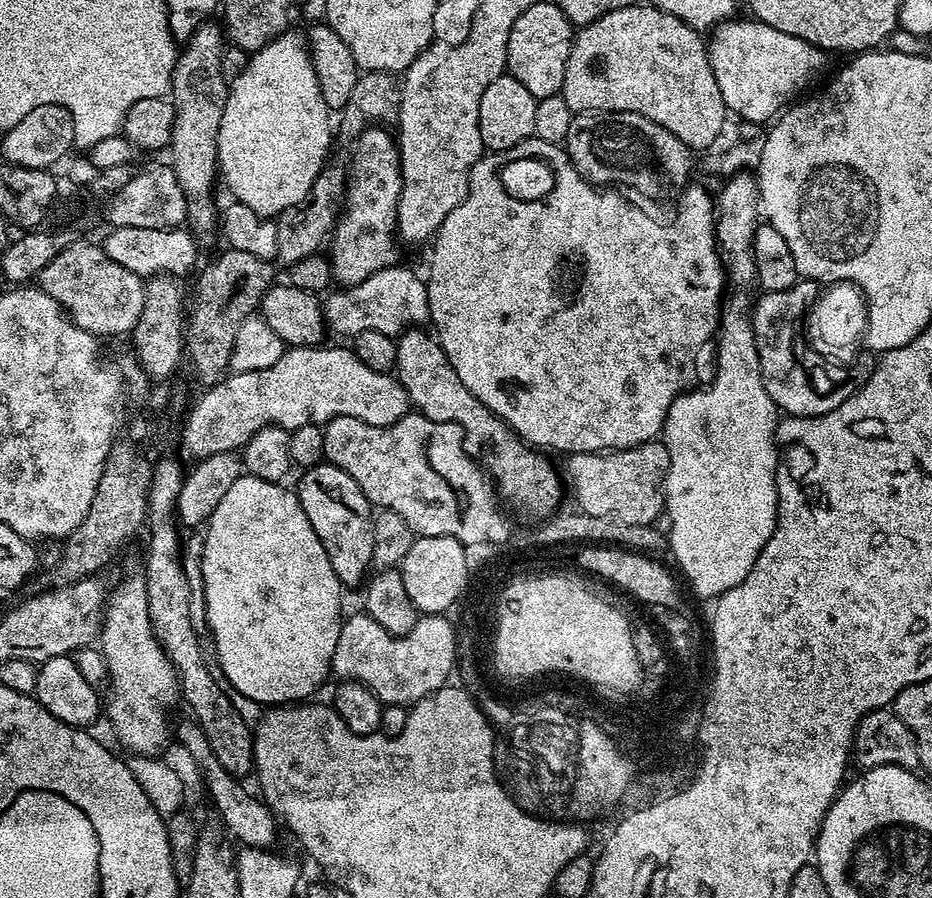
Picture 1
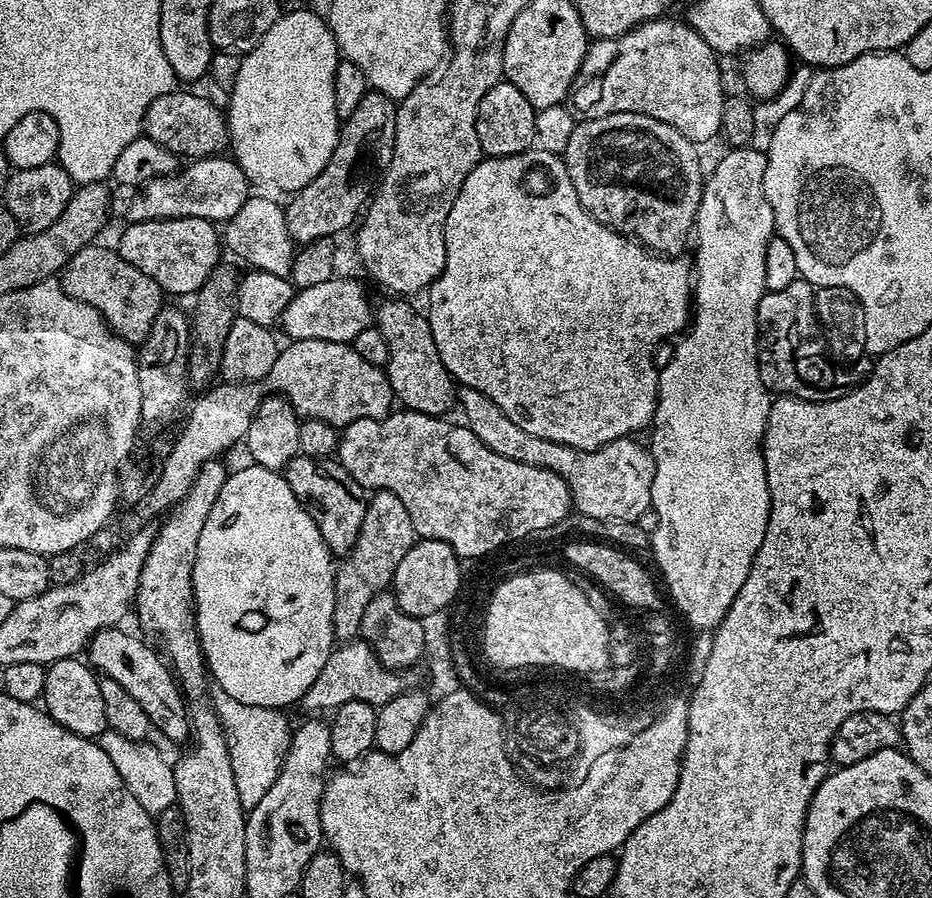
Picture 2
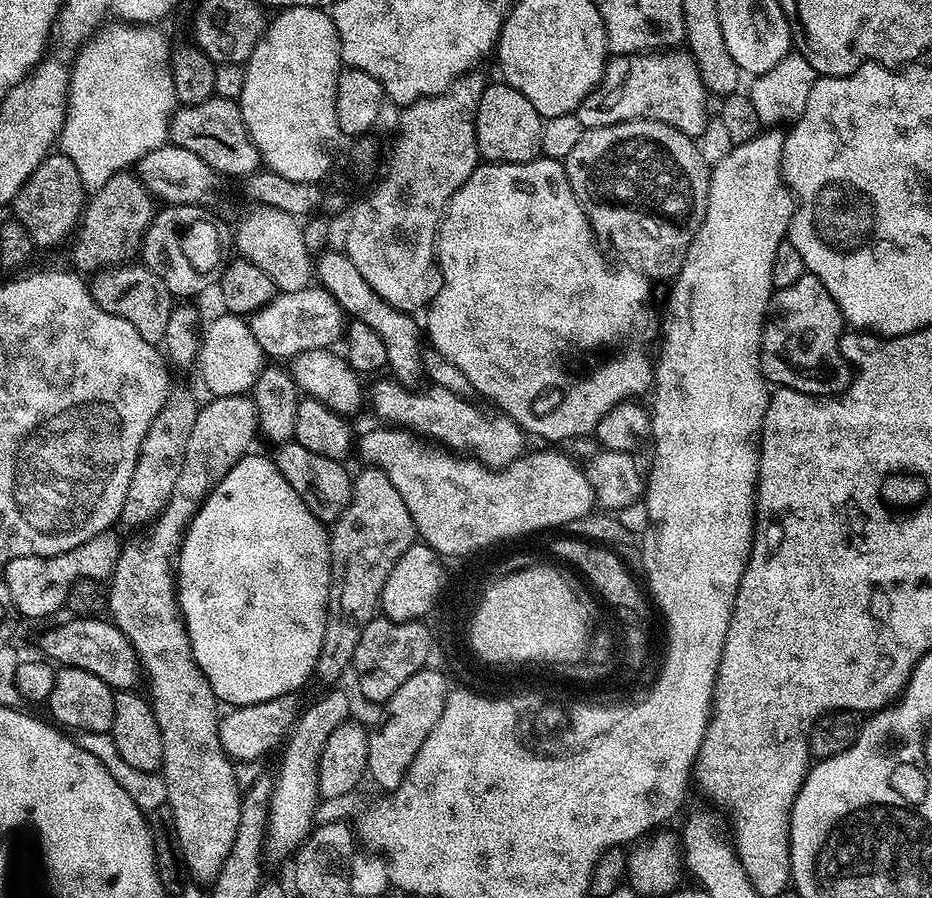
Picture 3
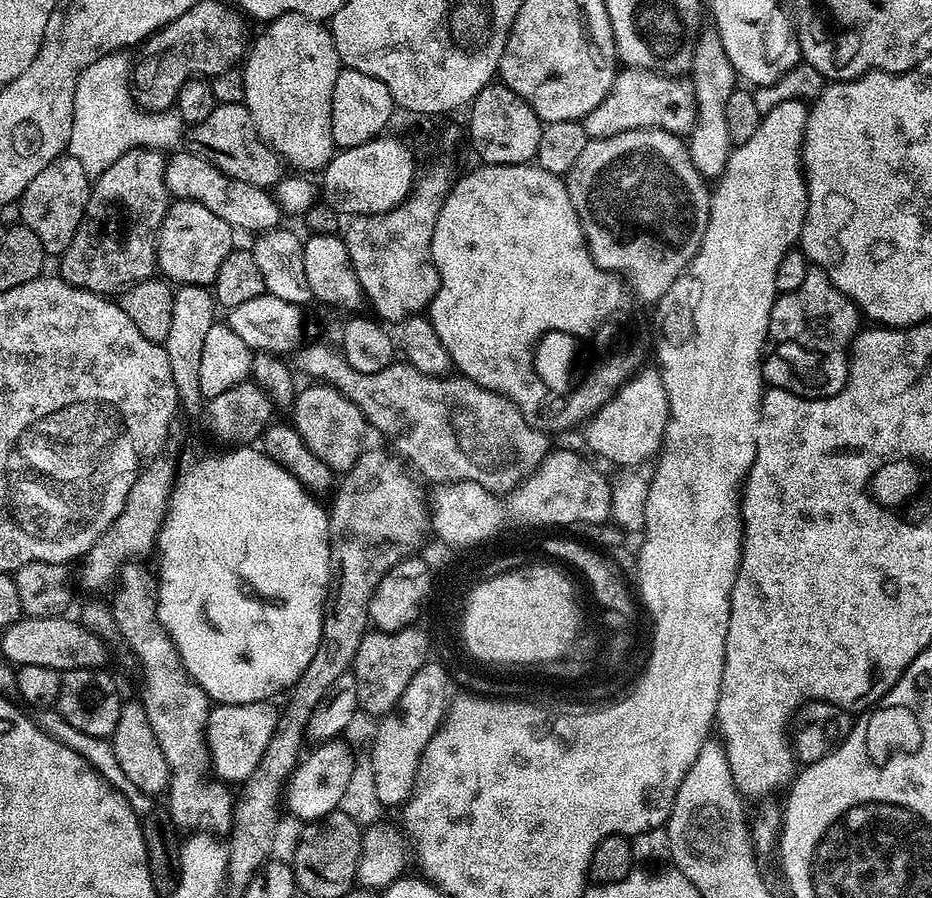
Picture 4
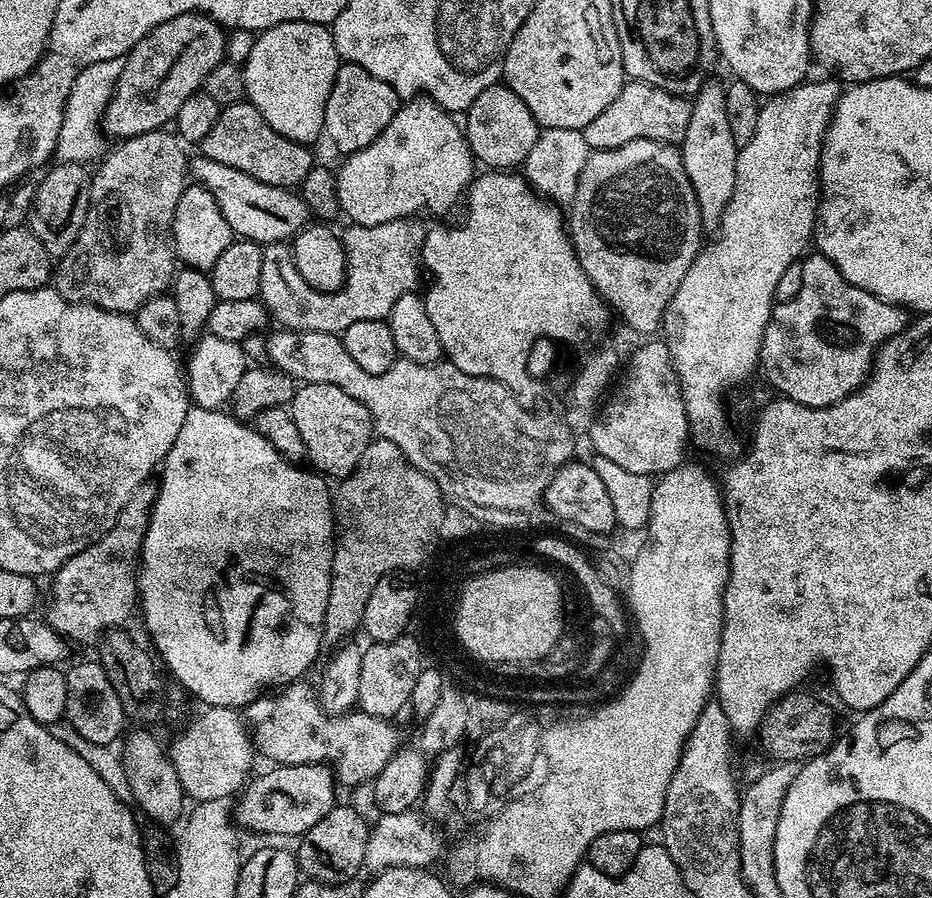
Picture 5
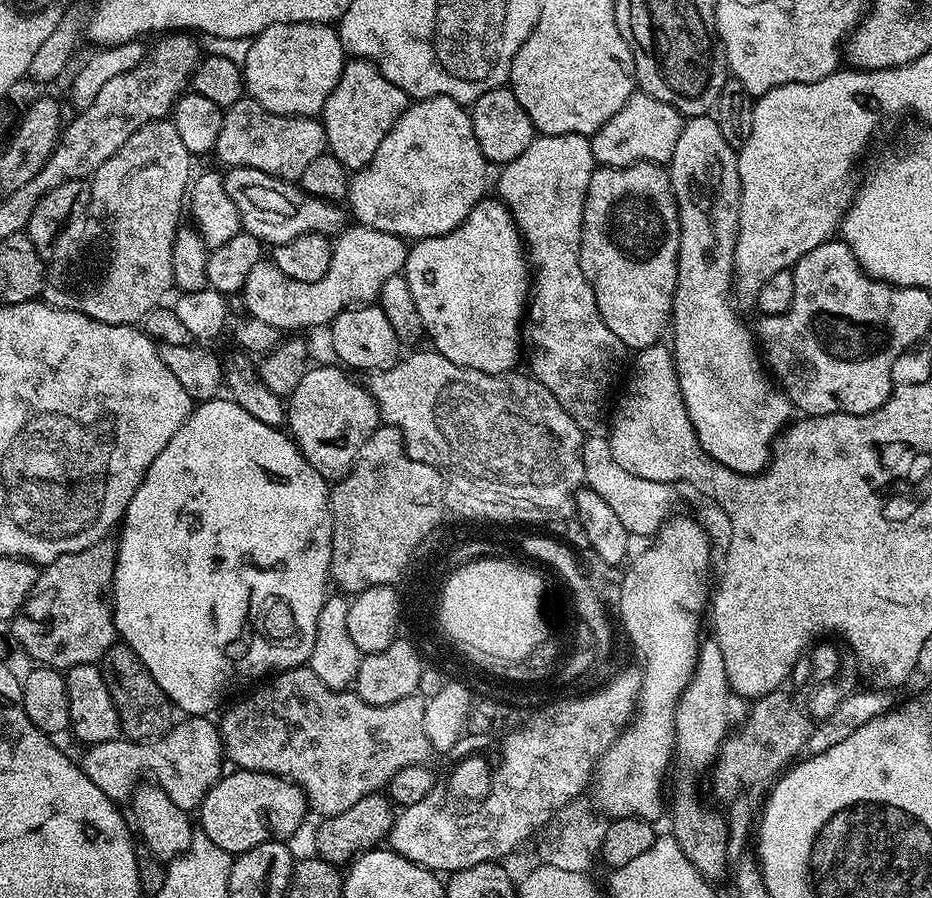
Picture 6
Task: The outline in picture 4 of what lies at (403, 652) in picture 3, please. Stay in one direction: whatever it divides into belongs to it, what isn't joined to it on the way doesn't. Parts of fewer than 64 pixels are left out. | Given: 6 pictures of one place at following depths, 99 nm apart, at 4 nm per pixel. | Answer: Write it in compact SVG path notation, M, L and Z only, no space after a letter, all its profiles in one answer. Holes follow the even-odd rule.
M409 626L397 632L365 632L350 669L350 674L356 680L359 711L369 712L374 718L387 715L402 698L402 692L409 685L410 678L429 660L428 636L420 626Z

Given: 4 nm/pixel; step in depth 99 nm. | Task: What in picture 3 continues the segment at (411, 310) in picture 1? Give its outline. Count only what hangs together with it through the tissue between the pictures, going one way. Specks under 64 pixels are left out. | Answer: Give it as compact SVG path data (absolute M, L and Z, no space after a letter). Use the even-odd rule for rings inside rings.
M309 286L297 292L280 292L259 312L250 317L252 333L258 338L265 357L287 356L293 358L300 352L318 348L331 349L343 337L346 313L340 303L319 286Z

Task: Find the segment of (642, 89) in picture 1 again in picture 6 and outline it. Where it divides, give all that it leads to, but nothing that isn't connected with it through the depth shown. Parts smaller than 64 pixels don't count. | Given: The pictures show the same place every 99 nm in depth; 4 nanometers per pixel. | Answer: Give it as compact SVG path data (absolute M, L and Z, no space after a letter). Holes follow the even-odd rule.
M633 91L626 106L622 106L610 122L603 124L590 137L597 165L606 168L625 168L643 163L667 165L674 154L674 146L678 146L678 134L682 134L684 121L685 117L674 110L674 106L658 102L658 98L645 92Z

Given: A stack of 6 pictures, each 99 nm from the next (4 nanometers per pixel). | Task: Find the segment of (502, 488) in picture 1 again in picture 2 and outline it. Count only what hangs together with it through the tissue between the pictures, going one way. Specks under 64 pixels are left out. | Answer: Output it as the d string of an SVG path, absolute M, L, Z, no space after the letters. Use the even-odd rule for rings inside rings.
M388 298L374 312L375 327L386 338L388 363L386 373L395 399L409 412L443 417L454 408L454 381L434 346L434 334L423 311L404 298Z

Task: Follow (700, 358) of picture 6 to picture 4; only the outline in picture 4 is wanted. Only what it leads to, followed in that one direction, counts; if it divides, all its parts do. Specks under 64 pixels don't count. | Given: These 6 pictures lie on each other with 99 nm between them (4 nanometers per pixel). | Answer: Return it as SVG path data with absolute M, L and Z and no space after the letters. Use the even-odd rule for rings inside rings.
M708 26L703 32L704 29L696 36L690 69L690 79L696 95L696 124L692 127L686 143L696 169L706 178L719 178L724 173L728 153L734 147L726 130L726 102L730 94L736 92L738 77L730 57L726 55L726 46L722 46L722 38L716 33L715 27Z

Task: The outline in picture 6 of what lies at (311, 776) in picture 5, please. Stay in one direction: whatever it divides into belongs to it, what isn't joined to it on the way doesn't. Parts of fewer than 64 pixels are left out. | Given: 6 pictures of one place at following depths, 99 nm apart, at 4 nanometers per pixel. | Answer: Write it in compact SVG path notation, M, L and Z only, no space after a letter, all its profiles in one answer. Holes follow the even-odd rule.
M230 772L221 775L198 809L199 831L204 832L214 846L239 854L267 840L287 841L287 836L299 830L304 815L310 812L308 799L299 786L265 772Z

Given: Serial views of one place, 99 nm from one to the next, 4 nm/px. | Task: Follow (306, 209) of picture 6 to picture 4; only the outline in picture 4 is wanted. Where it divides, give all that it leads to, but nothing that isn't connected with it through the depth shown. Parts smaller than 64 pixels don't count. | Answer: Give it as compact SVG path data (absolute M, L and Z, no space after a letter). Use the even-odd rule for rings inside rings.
M180 151L172 154L177 156L169 155L164 166L164 185L176 200L198 202L206 206L206 210L218 214L218 218L222 218L222 222L226 222L233 230L240 231L241 228L251 234L259 234L281 223L282 211L269 189L250 186L250 182L238 182L238 178L230 178L193 152Z

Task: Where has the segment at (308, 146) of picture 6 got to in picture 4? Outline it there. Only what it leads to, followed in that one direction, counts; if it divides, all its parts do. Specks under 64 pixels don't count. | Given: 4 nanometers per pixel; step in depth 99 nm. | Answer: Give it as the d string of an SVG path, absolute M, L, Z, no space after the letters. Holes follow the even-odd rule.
M244 103L217 104L206 119L187 129L186 148L230 178L238 178L238 182L250 182L250 186L271 189L282 177L280 157L257 134L250 110Z

